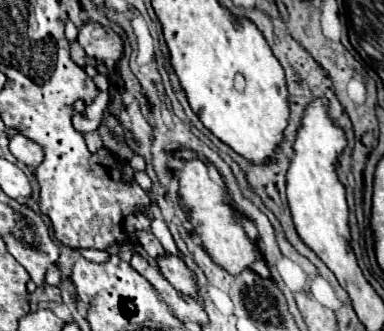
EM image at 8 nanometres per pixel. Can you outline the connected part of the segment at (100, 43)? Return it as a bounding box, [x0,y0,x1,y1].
[78,23,122,69]

